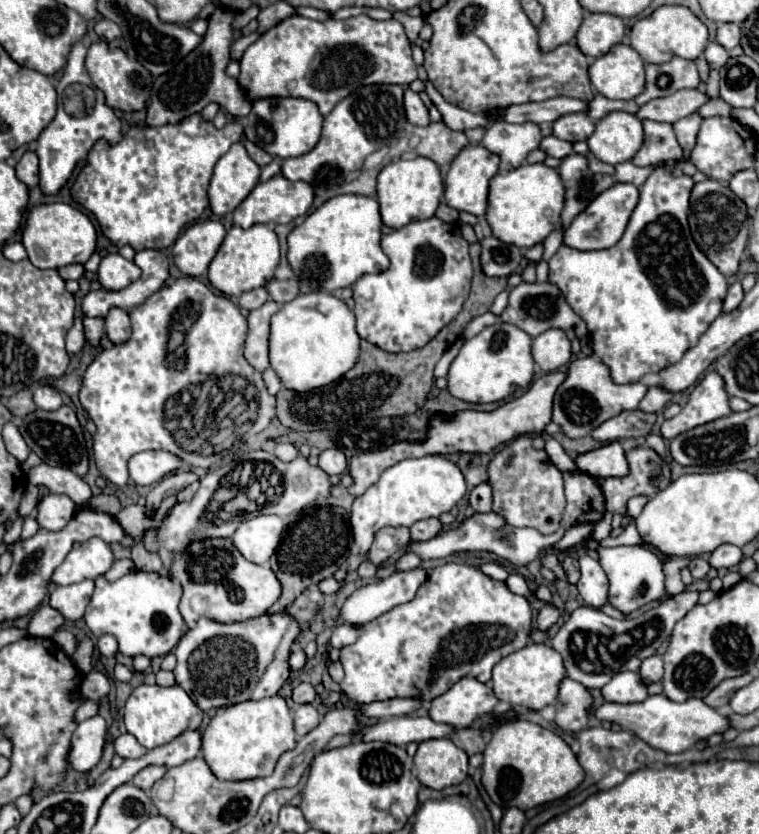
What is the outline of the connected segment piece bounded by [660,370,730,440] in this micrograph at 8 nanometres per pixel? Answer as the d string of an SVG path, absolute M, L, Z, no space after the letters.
M712 370L712 372L706 372L702 382L696 384L696 388L692 390L688 404L682 408L682 412L678 416L662 422L660 434L662 434L662 438L672 440L686 430L692 430L700 424L712 422L726 414L730 414L728 394L722 386L722 378L718 376L718 372Z

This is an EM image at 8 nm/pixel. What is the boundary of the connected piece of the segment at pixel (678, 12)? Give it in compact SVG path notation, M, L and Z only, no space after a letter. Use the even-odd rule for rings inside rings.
M660 6L650 16L640 18L630 28L630 46L642 56L644 62L662 64L670 62L674 56L684 60L696 60L702 56L708 44L708 30L686 6Z

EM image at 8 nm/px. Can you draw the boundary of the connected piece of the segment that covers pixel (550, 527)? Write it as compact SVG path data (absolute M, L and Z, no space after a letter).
M522 436L506 444L488 466L488 482L494 494L494 512L502 514L510 526L536 528L540 534L554 534L560 528L566 498L562 472L548 462L544 450L532 446L530 436Z

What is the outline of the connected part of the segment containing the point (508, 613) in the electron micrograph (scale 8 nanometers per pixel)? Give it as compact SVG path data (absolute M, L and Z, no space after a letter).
M466 564L438 566L418 588L414 600L394 606L380 618L364 624L362 636L352 646L342 648L340 662L346 676L340 682L340 688L352 702L372 704L378 700L406 696L422 696L422 700L432 700L438 694L444 694L454 682L468 676L488 682L494 664L528 644L530 624L532 612L528 600L512 594L504 582L496 582L474 566Z

